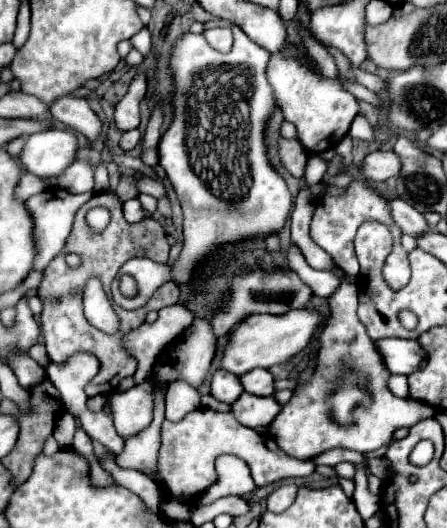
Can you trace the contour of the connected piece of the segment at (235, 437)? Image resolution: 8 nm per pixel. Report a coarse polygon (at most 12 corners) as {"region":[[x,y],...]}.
{"region":[[208,408],[164,420],[146,476],[170,498],[216,482],[214,460],[242,456],[257,487],[308,478],[312,460]]}

